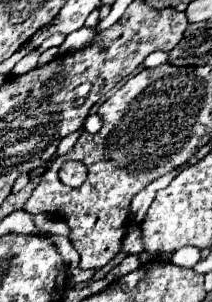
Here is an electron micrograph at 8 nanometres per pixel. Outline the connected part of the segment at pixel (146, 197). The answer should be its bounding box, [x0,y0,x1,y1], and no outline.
[130,168,182,224]

